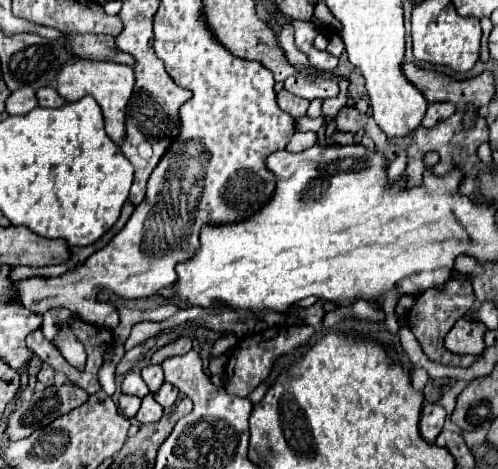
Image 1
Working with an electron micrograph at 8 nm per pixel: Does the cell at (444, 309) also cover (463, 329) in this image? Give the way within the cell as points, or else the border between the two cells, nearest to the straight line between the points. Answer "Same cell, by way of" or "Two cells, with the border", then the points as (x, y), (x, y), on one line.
Two cells, with the border (472, 313), (462, 316), (454, 324), (452, 331), (448, 332), (446, 336), (445, 347), (461, 355), (481, 355)

